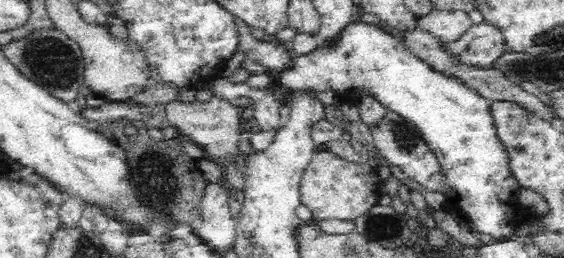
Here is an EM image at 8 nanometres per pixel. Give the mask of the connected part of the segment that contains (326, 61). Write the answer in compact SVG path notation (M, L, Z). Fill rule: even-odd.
M372 19L352 21L334 47L319 47L314 52L298 56L294 67L277 75L280 84L291 91L300 88L312 88L315 91L333 90L339 95L341 105L356 105L362 91L367 91L376 96L376 100L379 100L384 108L412 122L428 144L428 149L434 152L440 164L441 175L445 178L442 194L445 196L446 204L443 211L451 215L464 215L462 220L468 218L474 226L474 231L495 238L510 237L514 235L518 225L538 217L536 212L532 212L518 201L522 186L510 172L508 152L498 137L491 111L493 101L481 97L473 87L466 86L458 78L434 71L430 65L401 47L401 43L392 34L377 27Z

